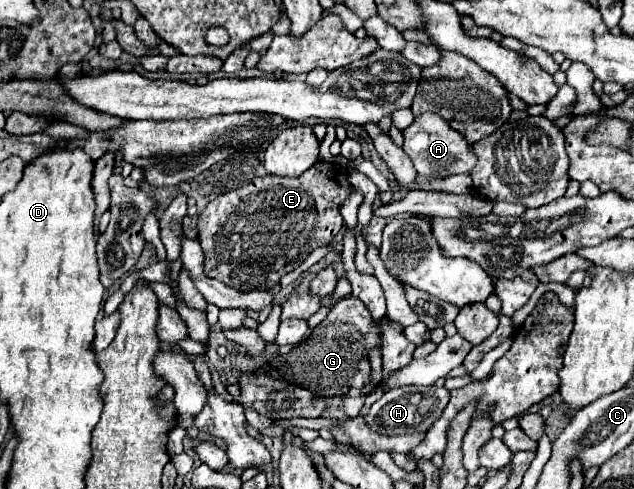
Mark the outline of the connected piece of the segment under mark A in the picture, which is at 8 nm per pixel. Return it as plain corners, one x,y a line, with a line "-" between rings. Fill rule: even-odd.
418,114
414,122
402,130
404,134
404,152
414,162
414,168
424,178
446,178
450,174
470,172
476,164
476,156
472,154
472,146
464,140
462,134
452,130
444,118
438,114

